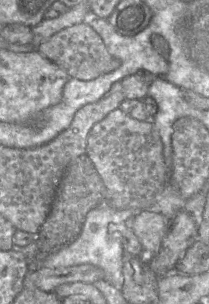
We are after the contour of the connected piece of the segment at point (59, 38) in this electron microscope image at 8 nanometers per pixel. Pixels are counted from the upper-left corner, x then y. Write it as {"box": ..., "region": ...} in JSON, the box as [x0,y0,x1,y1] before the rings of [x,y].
{"box":[37,21,112,81],"region":[[[87,21],[62,29],[37,47],[44,57],[63,69],[69,77],[87,81],[106,72],[112,60],[102,38]]]}

